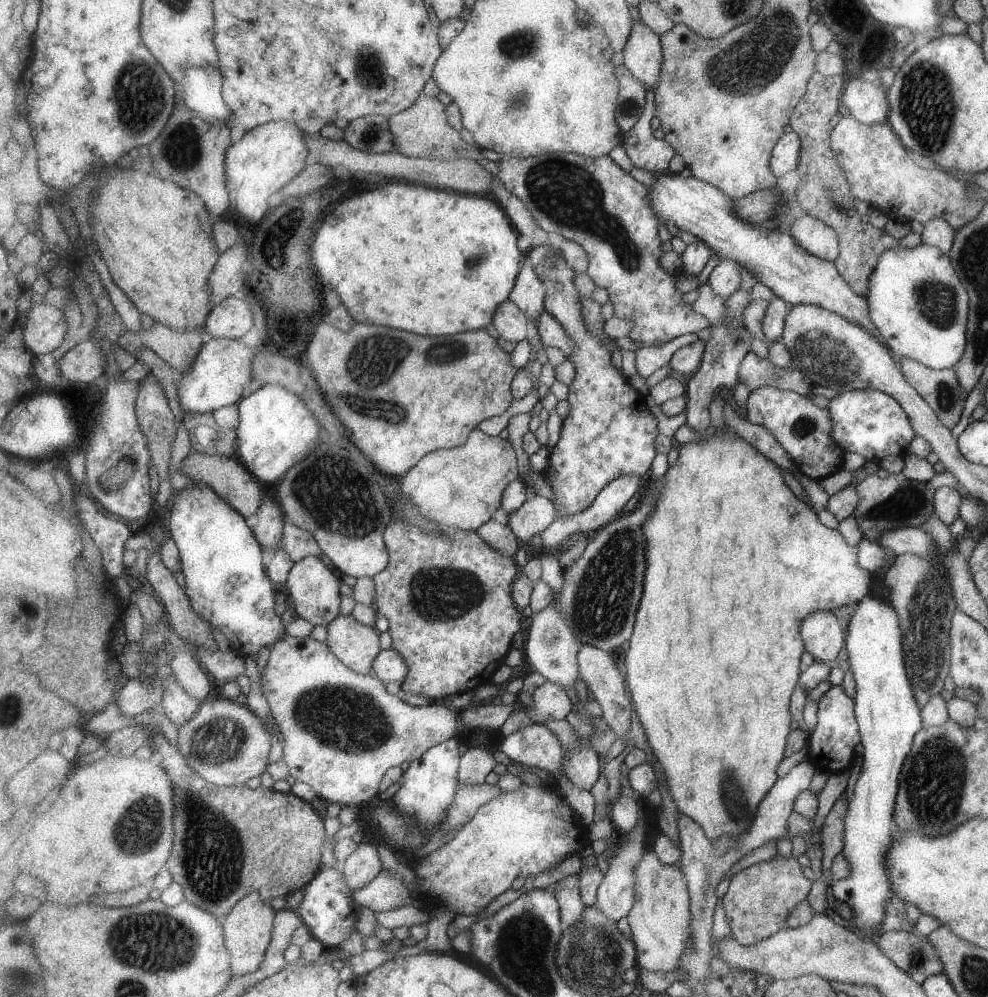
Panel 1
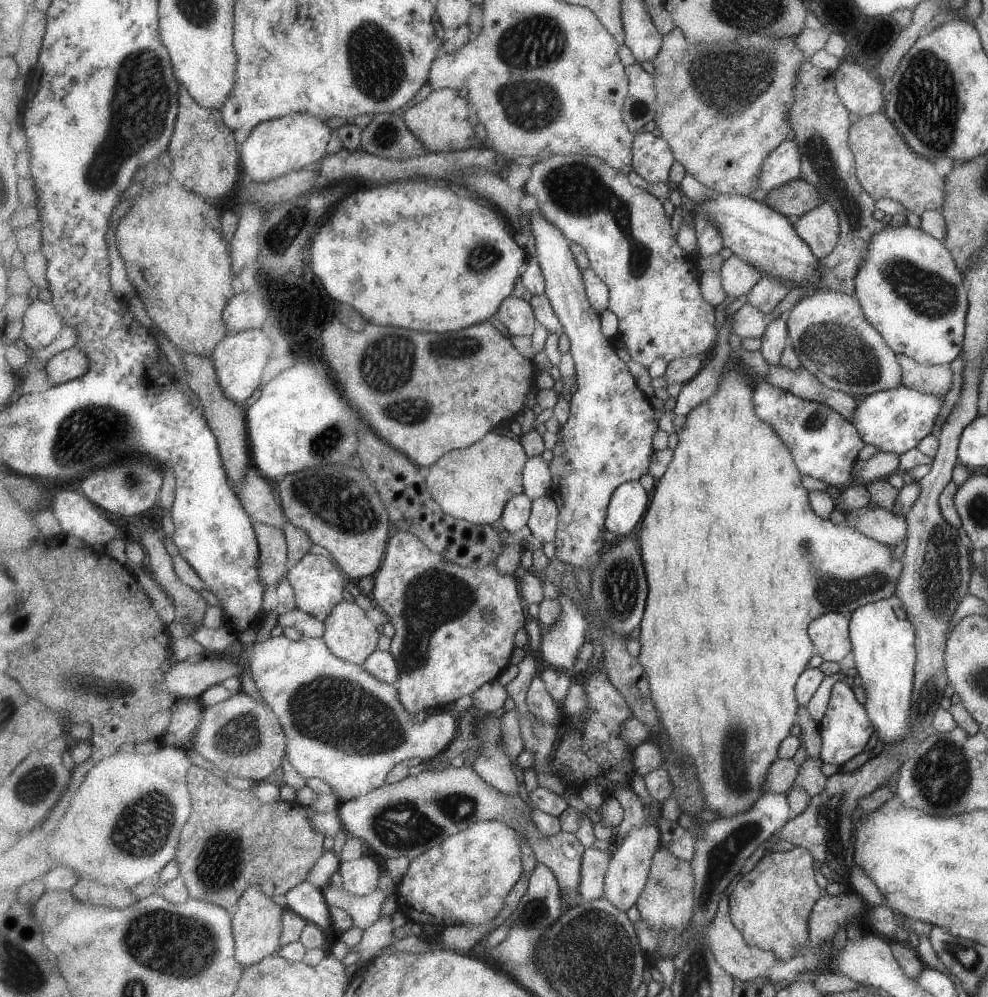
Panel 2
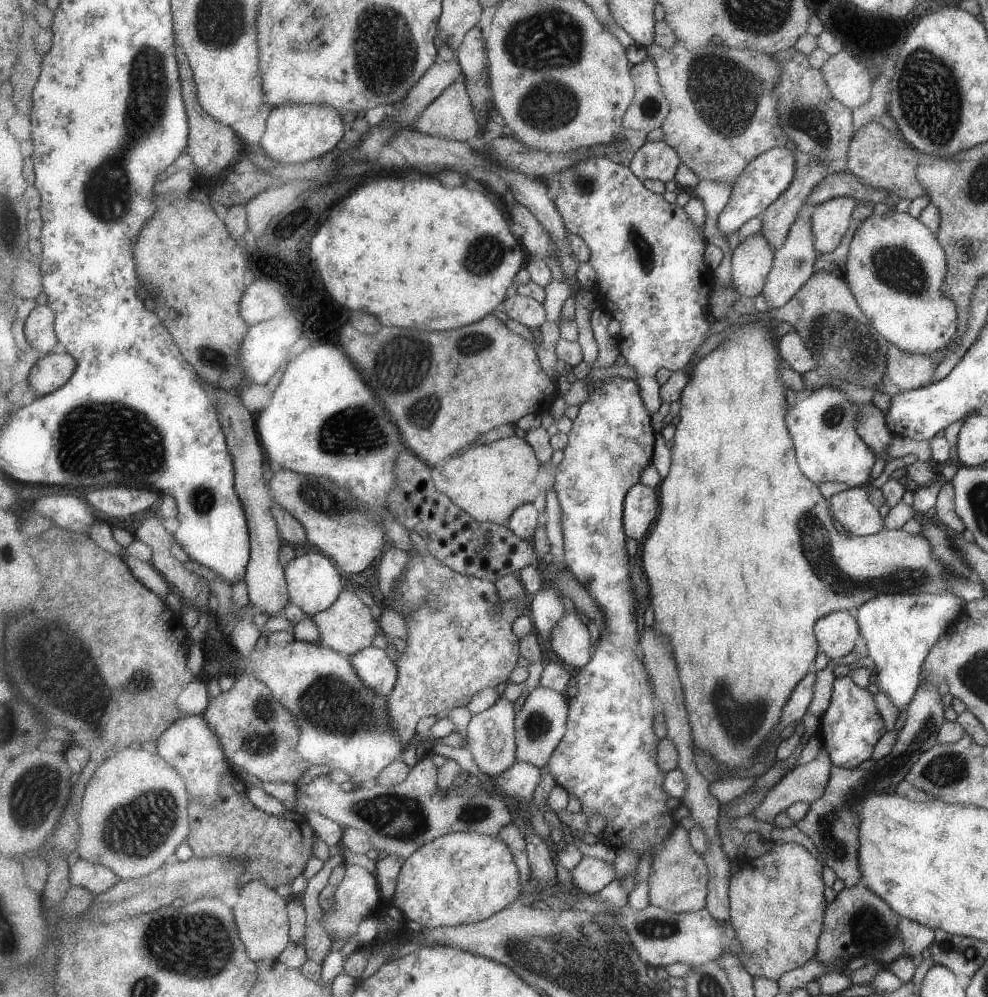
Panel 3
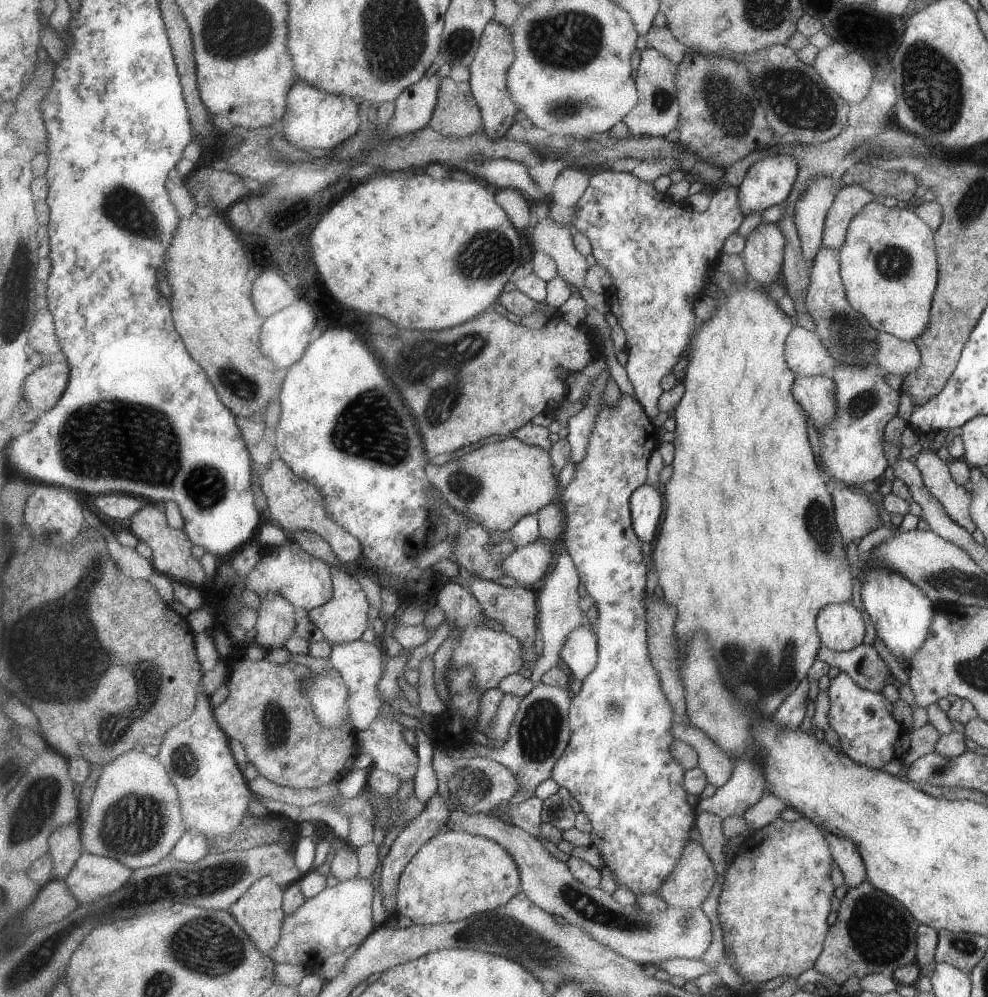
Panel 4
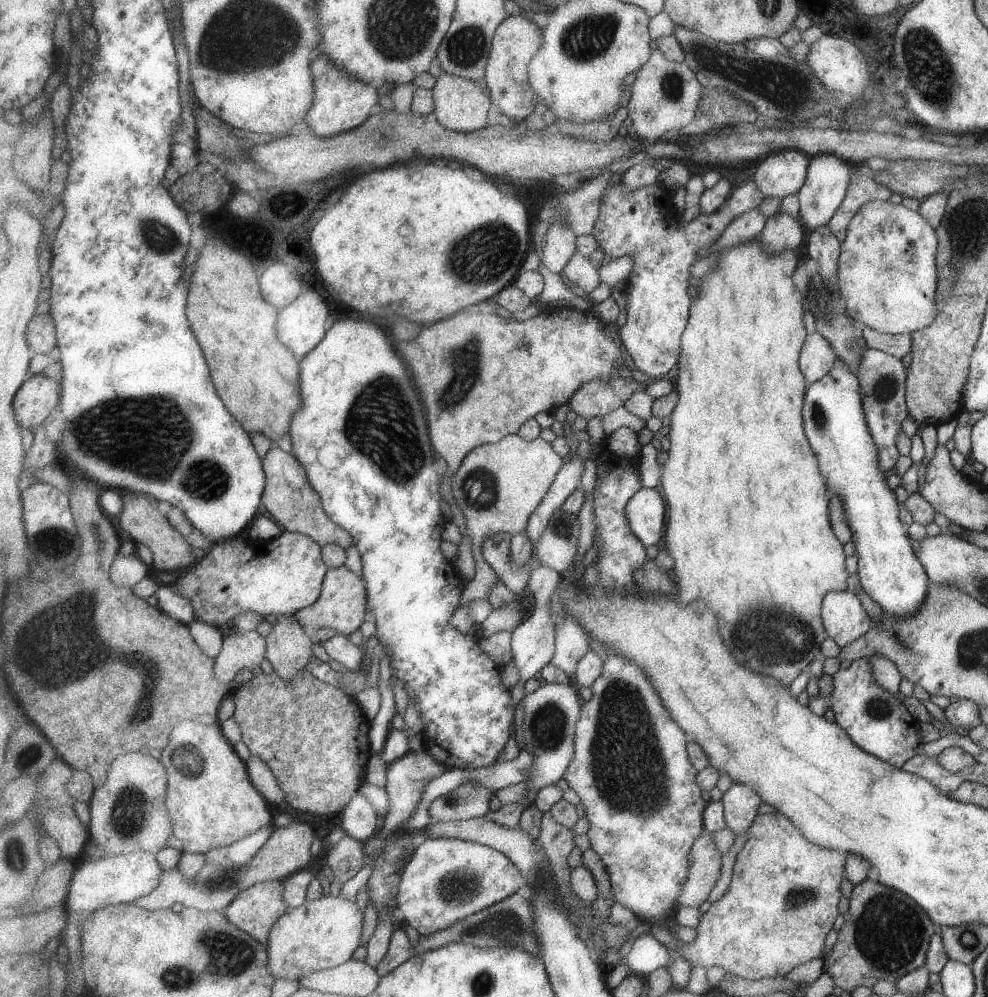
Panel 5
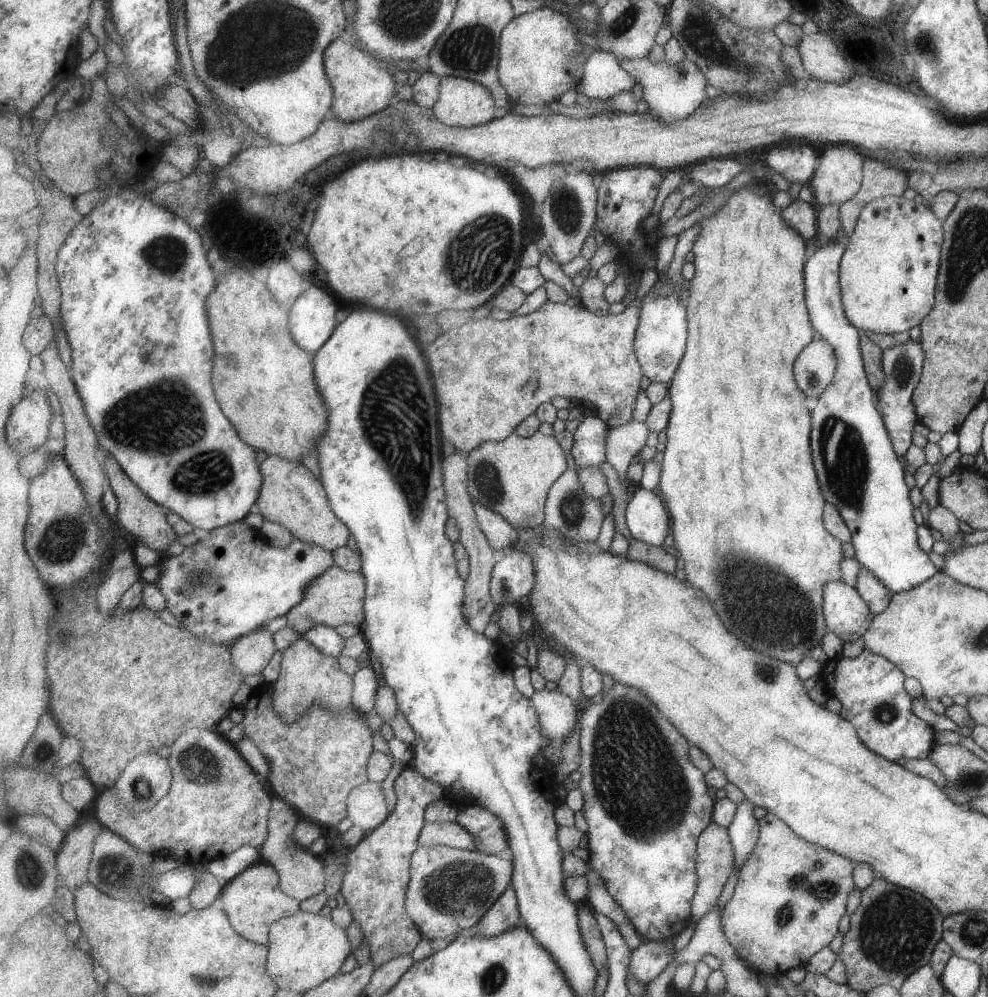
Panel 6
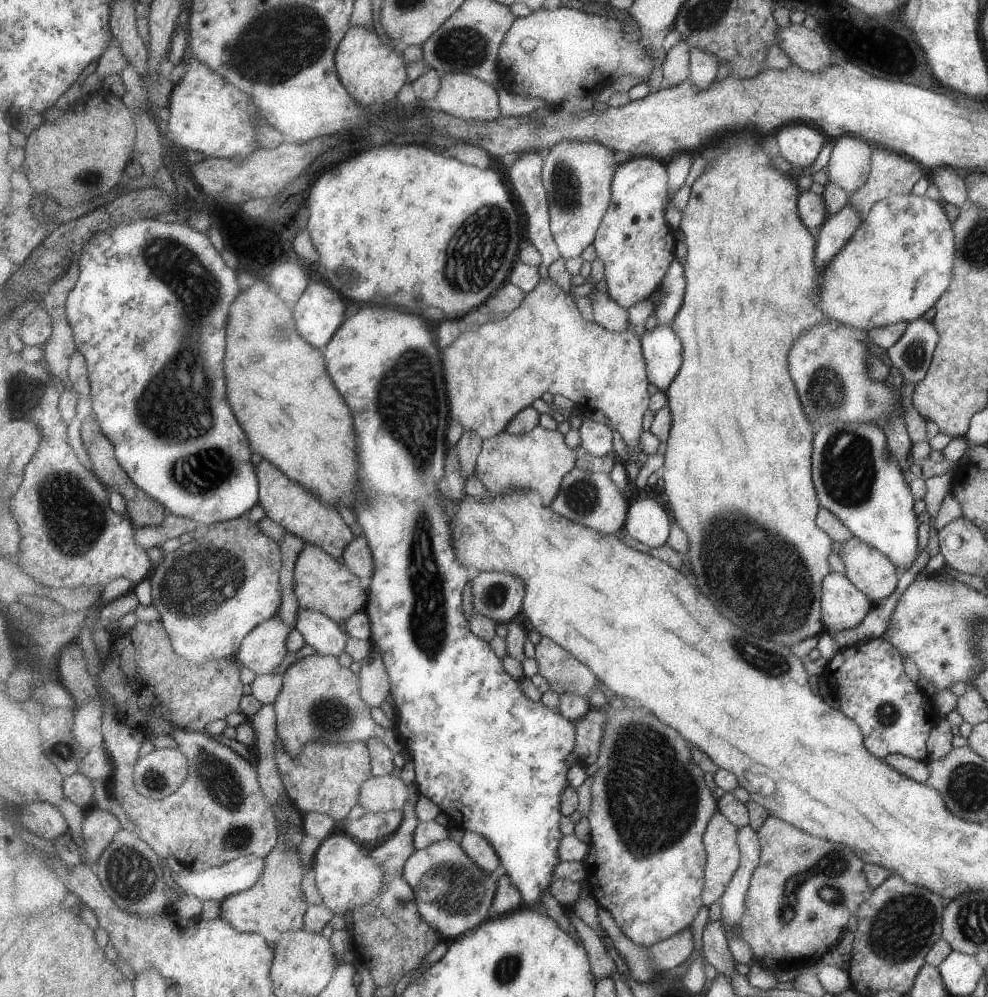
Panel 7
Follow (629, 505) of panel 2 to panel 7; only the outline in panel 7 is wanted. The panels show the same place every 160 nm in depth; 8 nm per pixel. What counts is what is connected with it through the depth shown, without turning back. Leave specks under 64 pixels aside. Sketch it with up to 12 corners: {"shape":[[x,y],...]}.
{"shape":[[643,494],[623,533],[650,549],[667,544],[673,516]]}

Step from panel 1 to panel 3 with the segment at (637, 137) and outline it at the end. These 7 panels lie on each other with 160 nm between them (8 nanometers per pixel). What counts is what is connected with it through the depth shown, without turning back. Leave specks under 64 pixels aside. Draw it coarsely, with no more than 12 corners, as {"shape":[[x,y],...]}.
{"shape":[[663,140],[642,142],[629,166],[642,181],[675,178],[682,160]]}

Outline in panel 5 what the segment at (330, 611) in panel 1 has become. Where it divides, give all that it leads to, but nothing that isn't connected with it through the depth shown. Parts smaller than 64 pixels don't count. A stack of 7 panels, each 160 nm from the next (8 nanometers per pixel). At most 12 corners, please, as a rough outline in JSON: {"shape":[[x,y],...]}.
{"shape":[[284,531],[213,543],[173,584],[197,621],[294,614],[327,579],[323,549]]}

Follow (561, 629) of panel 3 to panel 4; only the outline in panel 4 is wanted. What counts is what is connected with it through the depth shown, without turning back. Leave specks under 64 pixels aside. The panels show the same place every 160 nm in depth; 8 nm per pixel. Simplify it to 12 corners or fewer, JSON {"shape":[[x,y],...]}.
{"shape":[[586,624],[568,636],[562,660],[581,682],[597,668],[597,632]]}

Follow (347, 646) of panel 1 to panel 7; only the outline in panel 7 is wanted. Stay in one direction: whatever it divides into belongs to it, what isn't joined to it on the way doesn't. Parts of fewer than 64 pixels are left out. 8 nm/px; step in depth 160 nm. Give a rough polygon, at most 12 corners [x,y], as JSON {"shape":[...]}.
{"shape":[[305,544],[295,596],[345,624],[368,604],[368,589],[321,546]]}

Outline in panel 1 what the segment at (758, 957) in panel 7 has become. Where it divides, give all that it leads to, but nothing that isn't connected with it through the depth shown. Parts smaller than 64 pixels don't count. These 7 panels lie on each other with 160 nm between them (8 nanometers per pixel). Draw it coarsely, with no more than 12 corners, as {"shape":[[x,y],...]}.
{"shape":[[797,856],[739,871],[723,897],[733,937],[746,947],[788,926],[811,882]]}

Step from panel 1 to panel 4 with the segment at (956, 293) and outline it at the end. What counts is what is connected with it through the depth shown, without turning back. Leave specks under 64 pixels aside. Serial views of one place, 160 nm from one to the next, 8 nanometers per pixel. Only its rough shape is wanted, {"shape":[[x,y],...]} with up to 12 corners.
{"shape":[[873,200],[837,250],[848,303],[913,341],[930,323],[935,232]]}

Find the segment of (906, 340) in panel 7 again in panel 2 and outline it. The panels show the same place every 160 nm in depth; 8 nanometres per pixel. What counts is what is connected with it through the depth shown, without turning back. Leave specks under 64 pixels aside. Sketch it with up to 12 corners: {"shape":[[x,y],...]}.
{"shape":[[765,380],[756,413],[801,474],[847,484],[865,442],[851,420]]}

